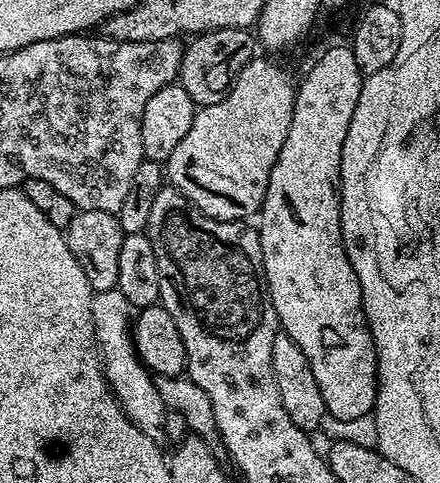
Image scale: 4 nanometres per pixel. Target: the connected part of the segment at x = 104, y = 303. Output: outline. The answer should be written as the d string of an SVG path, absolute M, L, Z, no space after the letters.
M118 287L94 292L91 297L91 316L95 345L99 348L99 361L103 364L103 376L115 394L115 400L129 421L133 421L133 425L145 433L145 437L160 445L166 444L168 437L163 432L163 426L169 409L157 393L152 372L139 359L133 334L133 309L129 301L125 301L125 293L121 293Z

